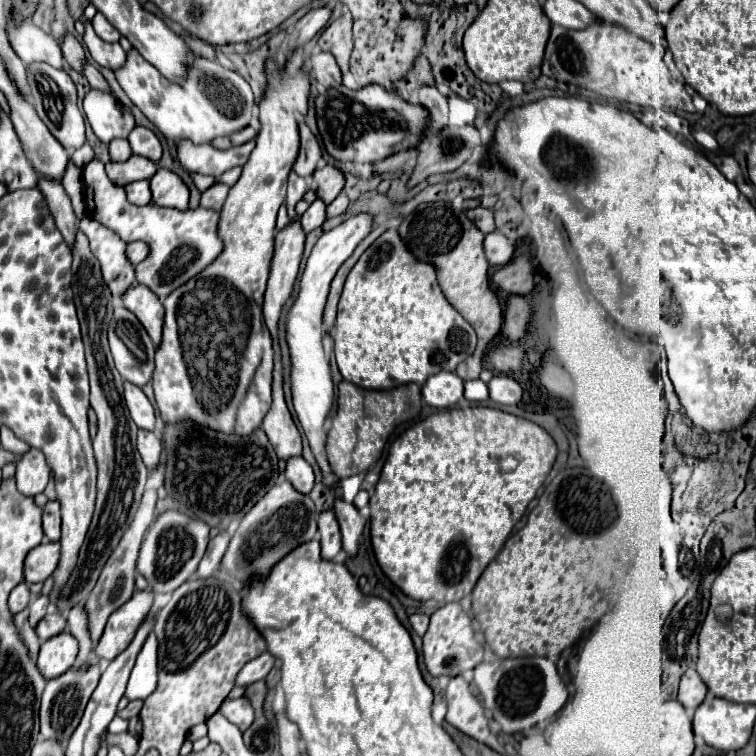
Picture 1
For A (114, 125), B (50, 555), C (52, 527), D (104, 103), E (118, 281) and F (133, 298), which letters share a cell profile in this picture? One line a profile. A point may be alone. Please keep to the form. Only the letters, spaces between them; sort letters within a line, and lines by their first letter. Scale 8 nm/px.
A D
B
C
E
F

